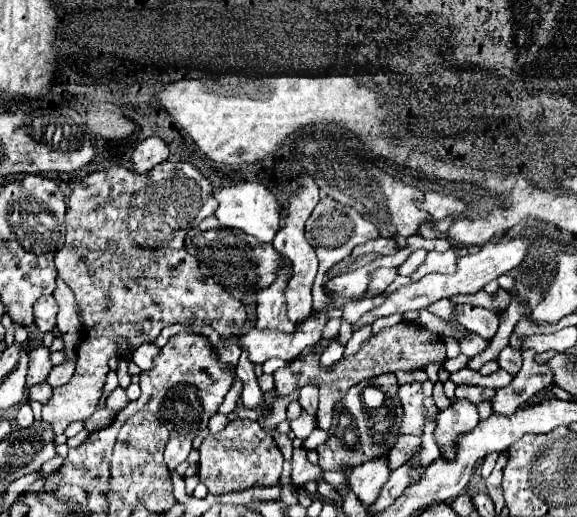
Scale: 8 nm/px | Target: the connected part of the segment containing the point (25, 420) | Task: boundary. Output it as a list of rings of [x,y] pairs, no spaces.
[[[26,402],[22,405],[17,413],[16,421],[20,426],[24,428],[32,425],[34,422],[34,414],[29,403]]]

